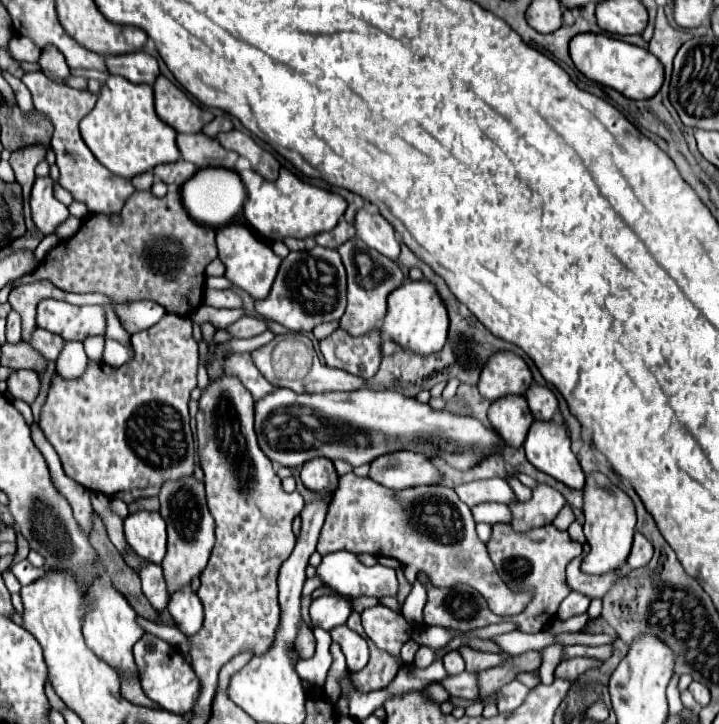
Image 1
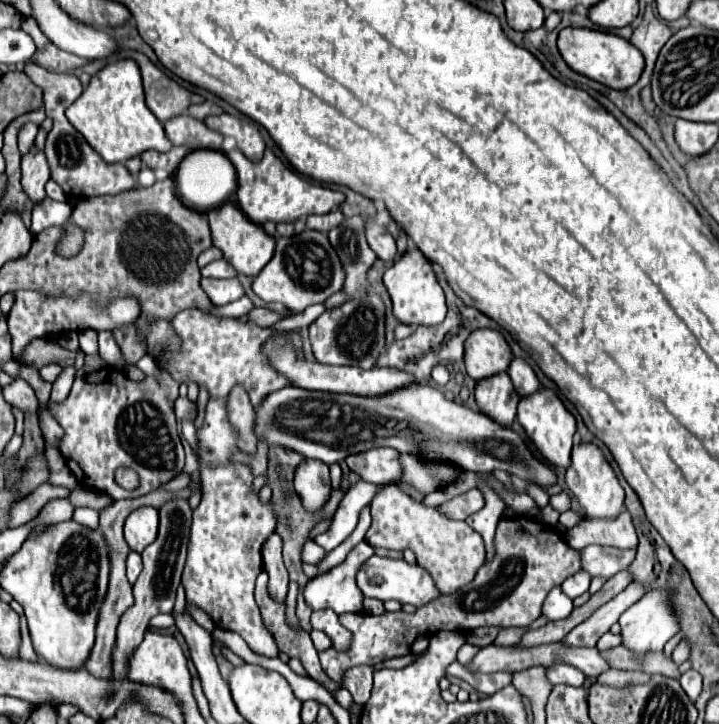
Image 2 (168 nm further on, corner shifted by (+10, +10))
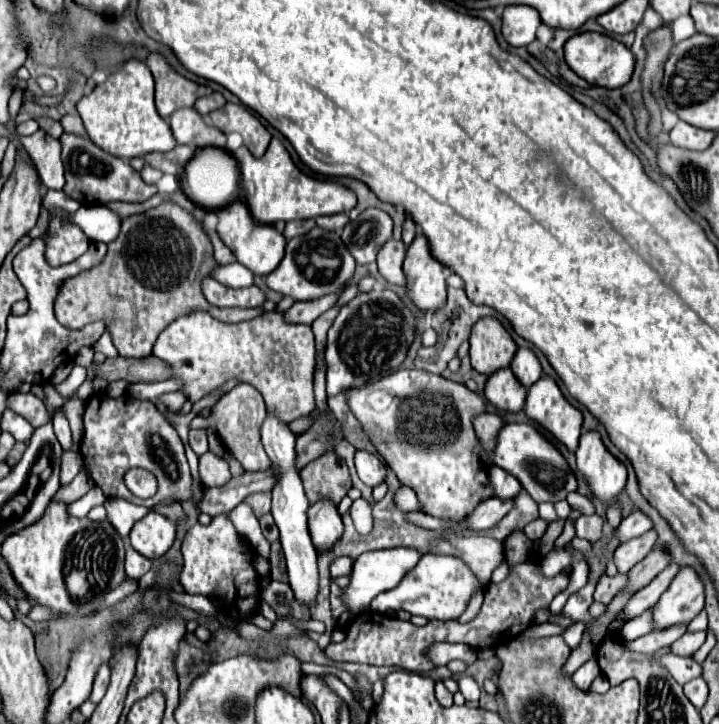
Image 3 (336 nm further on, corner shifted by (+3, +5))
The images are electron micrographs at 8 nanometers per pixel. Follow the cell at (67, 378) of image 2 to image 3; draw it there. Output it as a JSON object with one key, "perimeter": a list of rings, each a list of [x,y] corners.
{"perimeter":[[[58,408],[56,414],[54,414],[54,430],[56,430],[56,436],[58,436],[60,444],[64,446],[64,450],[68,450],[68,448],[78,450],[78,446],[72,442],[72,436],[70,436],[70,424],[68,424],[68,418],[66,418],[64,408]]]}

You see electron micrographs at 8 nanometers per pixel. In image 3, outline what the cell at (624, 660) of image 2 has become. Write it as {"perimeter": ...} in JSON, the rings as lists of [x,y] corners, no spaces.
{"perimeter":[[[672,652],[662,654],[658,658],[658,664],[664,666],[678,684],[686,684],[688,680],[692,680],[692,678],[702,674],[702,666],[696,664],[692,658],[682,658],[682,656],[676,656]]]}

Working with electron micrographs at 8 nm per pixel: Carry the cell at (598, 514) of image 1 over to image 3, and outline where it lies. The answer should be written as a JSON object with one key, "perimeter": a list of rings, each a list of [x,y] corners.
{"perimeter":[[[584,432],[580,436],[576,462],[590,492],[598,500],[606,504],[618,500],[618,494],[626,486],[626,466],[606,450],[598,432]]]}

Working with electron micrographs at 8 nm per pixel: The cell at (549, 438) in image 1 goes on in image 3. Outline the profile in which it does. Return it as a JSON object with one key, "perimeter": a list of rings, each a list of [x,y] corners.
{"perimeter":[[[542,376],[540,382],[536,382],[528,390],[524,412],[530,420],[546,428],[570,452],[578,448],[582,412],[566,402],[558,384],[552,378]]]}

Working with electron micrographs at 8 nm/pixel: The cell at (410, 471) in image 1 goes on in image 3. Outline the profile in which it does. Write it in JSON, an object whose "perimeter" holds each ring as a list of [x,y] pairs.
{"perimeter":[[[358,450],[354,460],[356,460],[358,478],[360,478],[366,486],[374,488],[374,486],[386,482],[388,468],[386,468],[386,464],[382,462],[380,456],[376,456],[376,454],[368,452],[368,450]]]}

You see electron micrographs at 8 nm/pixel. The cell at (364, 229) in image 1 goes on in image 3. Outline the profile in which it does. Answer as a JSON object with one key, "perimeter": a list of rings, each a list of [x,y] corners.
{"perimeter":[[[388,240],[380,252],[378,252],[378,272],[382,278],[390,284],[404,286],[404,272],[402,272],[402,262],[404,262],[406,246],[400,240]]]}

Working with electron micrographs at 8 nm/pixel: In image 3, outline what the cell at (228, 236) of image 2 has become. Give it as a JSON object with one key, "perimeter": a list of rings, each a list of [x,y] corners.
{"perimeter":[[[232,202],[224,210],[218,210],[216,214],[218,214],[218,236],[234,252],[240,264],[244,264],[258,276],[270,274],[280,264],[286,246],[284,236],[274,226],[260,226],[258,222],[252,222],[252,216],[248,214],[248,206],[244,206],[244,202]]]}

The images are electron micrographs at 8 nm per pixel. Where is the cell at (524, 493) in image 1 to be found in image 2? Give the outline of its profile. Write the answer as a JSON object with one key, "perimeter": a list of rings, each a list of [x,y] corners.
{"perimeter":[[[533,483],[529,485],[529,491],[527,491],[527,493],[533,497],[533,501],[535,501],[541,509],[549,503],[549,497],[551,497],[547,491],[543,491],[541,487],[537,487],[537,485],[533,485]]]}

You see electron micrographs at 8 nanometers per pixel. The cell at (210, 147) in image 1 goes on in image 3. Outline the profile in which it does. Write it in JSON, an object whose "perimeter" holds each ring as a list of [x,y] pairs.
{"perimeter":[[[194,108],[188,110],[178,110],[170,118],[170,128],[178,144],[194,144],[196,148],[224,148],[226,146],[226,136],[216,130],[214,126],[206,124],[206,120],[196,114]]]}

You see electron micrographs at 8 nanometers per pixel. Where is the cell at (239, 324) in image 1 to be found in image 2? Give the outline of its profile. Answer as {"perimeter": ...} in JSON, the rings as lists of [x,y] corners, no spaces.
{"perimeter":[[[253,309],[253,311],[249,313],[249,319],[251,319],[253,323],[261,325],[261,327],[273,327],[277,321],[285,319],[287,315],[291,315],[291,313],[289,313],[289,311],[287,311],[287,313],[275,313],[275,311],[271,311],[271,309]]]}

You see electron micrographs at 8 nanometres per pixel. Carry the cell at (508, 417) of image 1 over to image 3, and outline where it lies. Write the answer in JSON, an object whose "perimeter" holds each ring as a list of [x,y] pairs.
{"perimeter":[[[504,368],[488,378],[484,396],[498,410],[520,412],[526,402],[526,388],[520,386],[520,382],[516,382],[516,376],[510,368]]]}

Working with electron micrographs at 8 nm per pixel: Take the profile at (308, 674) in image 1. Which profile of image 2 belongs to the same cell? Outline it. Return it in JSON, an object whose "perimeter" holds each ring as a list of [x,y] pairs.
{"perimeter":[[[313,629],[313,631],[311,631],[311,639],[313,639],[317,651],[325,651],[325,649],[331,647],[331,639],[329,639],[327,633],[323,633],[323,631],[315,631],[315,629]]]}

